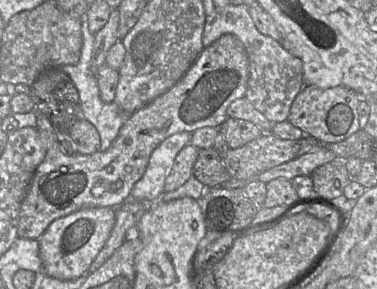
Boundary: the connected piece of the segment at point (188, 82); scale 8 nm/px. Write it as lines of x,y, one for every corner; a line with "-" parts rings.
224,34
203,49
172,88
130,115
106,151
88,155
67,155
51,122
38,112
36,129
46,154
36,168
21,204
18,237
39,240
55,219
84,208
120,206
143,176
153,150
173,134
194,132
203,127
219,128
228,118
229,105
245,97
248,78
249,60
242,42
232,34

